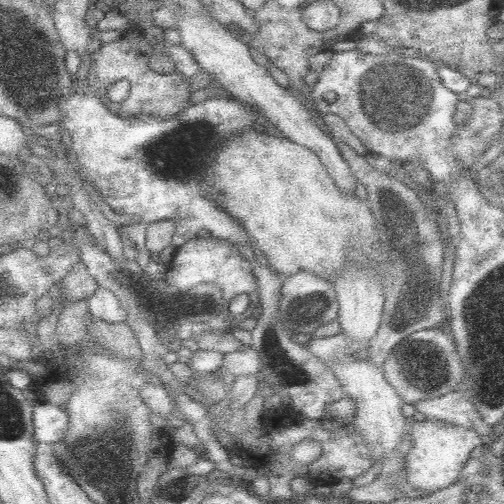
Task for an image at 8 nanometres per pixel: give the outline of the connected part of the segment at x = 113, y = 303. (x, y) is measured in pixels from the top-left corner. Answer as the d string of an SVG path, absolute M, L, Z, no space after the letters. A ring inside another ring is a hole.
M98 288L88 298L88 308L90 308L92 318L100 318L110 324L120 324L120 322L126 322L128 318L128 312L120 304L118 296L108 288Z

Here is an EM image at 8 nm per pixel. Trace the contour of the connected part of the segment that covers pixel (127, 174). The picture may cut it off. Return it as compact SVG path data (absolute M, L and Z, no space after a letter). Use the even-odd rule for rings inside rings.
M72 92L68 98L62 98L62 124L64 128L72 134L72 162L76 164L78 174L82 176L82 182L88 184L98 196L104 198L104 204L112 208L112 214L120 214L124 218L124 226L120 232L128 236L130 242L136 244L138 252L146 250L146 228L150 224L156 224L160 220L176 220L176 232L172 238L172 246L180 248L188 240L194 240L198 230L208 230L212 236L230 240L234 246L240 250L254 252L254 242L240 226L234 222L226 212L218 210L218 206L212 204L212 200L206 198L202 192L202 182L204 176L208 174L208 166L214 164L216 154L236 136L252 130L252 128L262 128L264 120L260 120L260 126L254 120L254 110L250 110L246 104L234 100L230 94L224 98L216 98L214 94L202 102L202 104L192 104L184 112L172 116L172 118L160 118L160 116L132 116L132 118L122 118L112 114L108 106L100 100L100 96L76 96Z

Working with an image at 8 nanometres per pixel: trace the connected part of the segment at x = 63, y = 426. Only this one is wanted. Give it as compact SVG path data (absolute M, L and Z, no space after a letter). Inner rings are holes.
M38 402L34 406L34 440L44 446L50 448L54 442L62 440L66 436L68 430L68 414L66 410L60 410L52 404L46 402Z

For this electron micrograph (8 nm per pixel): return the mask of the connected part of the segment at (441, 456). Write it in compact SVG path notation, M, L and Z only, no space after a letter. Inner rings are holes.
M434 420L414 422L408 428L412 446L404 454L406 458L406 480L414 490L420 494L432 494L442 488L448 488L460 480L460 472L466 462L470 462L470 452L478 446L482 446L482 436L474 428L466 426L454 426Z

